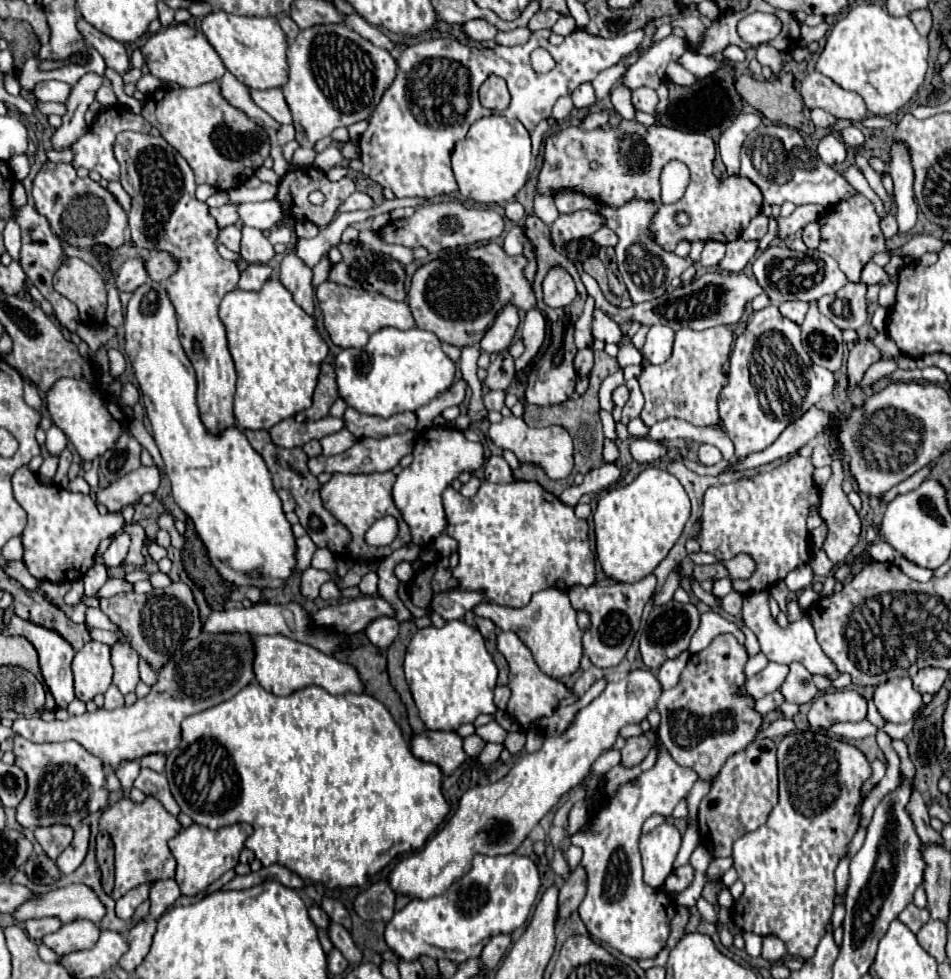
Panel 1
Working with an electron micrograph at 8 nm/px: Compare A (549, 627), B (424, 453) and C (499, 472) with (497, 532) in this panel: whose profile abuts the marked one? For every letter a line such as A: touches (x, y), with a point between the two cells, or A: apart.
A: touches (530, 600)
B: touches (444, 508)
C: touches (498, 482)

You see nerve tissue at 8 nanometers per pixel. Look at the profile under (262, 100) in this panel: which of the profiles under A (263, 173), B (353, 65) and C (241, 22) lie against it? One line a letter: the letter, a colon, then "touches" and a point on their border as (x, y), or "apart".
A: apart
B: touches (288, 106)
C: touches (265, 89)

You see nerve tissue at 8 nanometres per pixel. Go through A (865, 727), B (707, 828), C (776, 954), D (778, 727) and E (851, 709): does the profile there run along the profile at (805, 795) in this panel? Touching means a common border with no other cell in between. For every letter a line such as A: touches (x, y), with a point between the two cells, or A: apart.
A: touches (835, 736)
B: touches (772, 808)
C: touches (781, 940)
D: touches (787, 733)
E: touches (819, 730)

